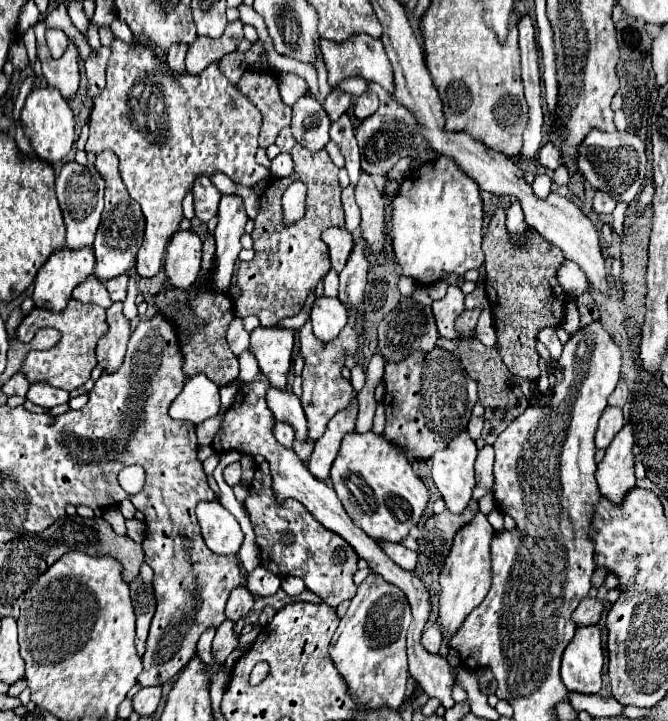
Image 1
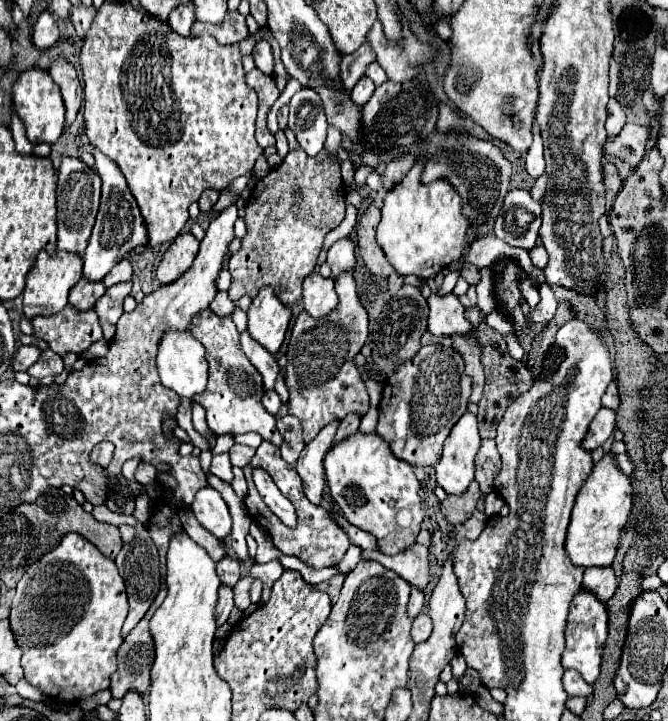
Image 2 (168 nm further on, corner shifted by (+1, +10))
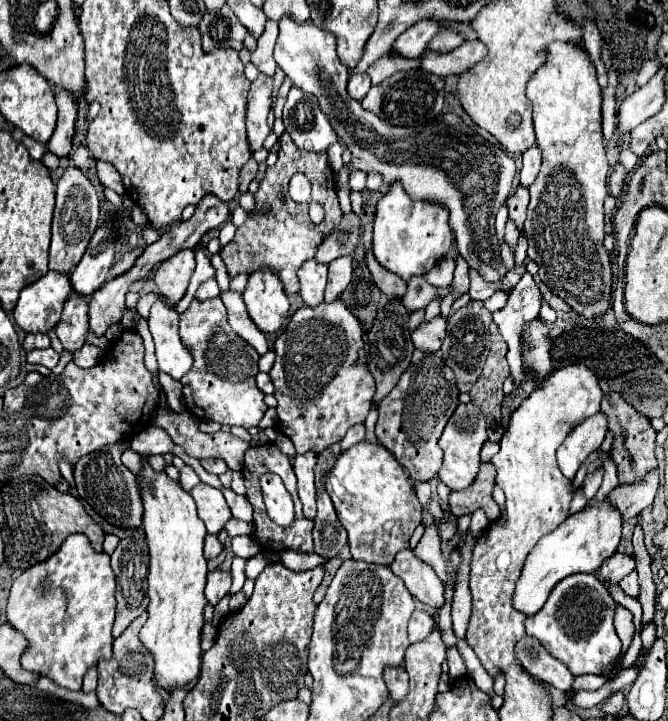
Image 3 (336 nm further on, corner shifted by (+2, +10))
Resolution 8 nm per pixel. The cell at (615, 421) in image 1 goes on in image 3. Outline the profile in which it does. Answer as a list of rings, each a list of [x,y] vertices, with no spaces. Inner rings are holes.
[[[597,413],[589,419],[585,419],[573,433],[563,441],[563,445],[557,449],[557,461],[565,477],[573,479],[581,463],[601,447],[607,433],[607,415]]]

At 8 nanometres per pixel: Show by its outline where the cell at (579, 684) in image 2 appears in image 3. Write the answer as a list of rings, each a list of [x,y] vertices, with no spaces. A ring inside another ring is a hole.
[[[525,637],[525,641],[521,641],[521,645],[517,645],[517,657],[525,665],[525,669],[531,671],[541,681],[553,685],[555,689],[559,689],[563,693],[571,689],[575,677],[569,671],[569,667],[565,667],[555,657],[547,655],[545,647],[537,639]]]

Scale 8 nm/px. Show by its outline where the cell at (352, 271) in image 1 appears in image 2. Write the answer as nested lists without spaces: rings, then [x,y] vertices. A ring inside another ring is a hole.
[[[342,273],[336,281],[338,307],[317,321],[302,311],[292,327],[286,349],[286,387],[290,391],[288,413],[302,423],[304,443],[310,443],[318,431],[330,421],[344,419],[350,413],[358,417],[368,411],[368,391],[354,357],[368,337],[368,313],[360,305],[352,273]]]

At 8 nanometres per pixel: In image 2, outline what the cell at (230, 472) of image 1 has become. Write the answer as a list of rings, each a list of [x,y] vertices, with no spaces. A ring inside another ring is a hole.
[[[222,453],[222,455],[214,455],[212,457],[212,463],[210,463],[210,471],[220,477],[222,481],[232,481],[232,463],[230,463],[230,457],[228,453]]]

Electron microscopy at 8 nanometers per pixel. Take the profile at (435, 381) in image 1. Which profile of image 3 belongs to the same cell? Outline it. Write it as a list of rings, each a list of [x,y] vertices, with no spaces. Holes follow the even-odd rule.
[[[427,353],[417,365],[409,365],[395,389],[379,403],[375,435],[415,481],[429,481],[441,467],[443,453],[437,445],[449,417],[459,405],[459,389],[453,371],[439,353]]]

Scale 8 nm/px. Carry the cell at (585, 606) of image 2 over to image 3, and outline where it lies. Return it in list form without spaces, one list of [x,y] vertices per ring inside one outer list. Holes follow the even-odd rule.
[[[577,573],[551,591],[539,613],[527,617],[527,633],[539,639],[547,653],[565,663],[573,675],[601,675],[621,653],[621,639],[613,627],[613,613],[615,601],[607,587],[593,573]]]

